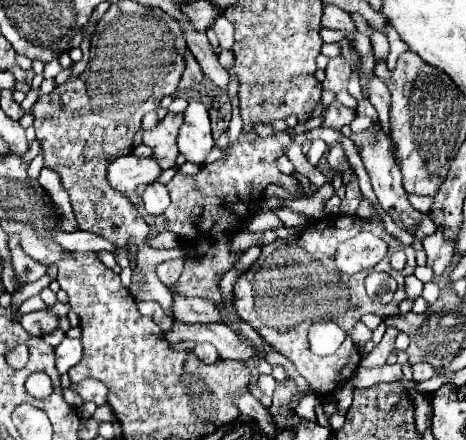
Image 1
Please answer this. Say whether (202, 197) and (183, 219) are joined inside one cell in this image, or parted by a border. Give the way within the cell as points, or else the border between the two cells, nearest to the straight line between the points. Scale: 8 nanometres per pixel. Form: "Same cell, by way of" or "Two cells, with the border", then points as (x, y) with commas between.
Same cell, by way of (189, 204)

